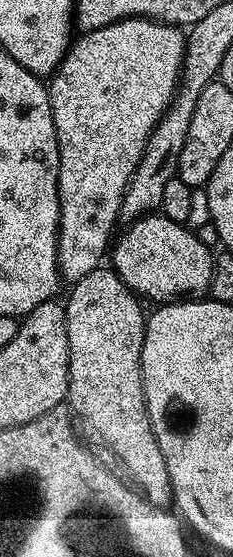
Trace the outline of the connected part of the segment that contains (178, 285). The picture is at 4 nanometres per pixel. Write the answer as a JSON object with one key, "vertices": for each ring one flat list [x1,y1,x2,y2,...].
{"vertices":[[157,211,138,217,136,221,126,224,124,228,125,234,123,234,122,237,120,234,120,236,118,236,111,245,111,261,113,257,111,268,113,272,119,274,119,276,123,279,123,283,129,289,133,290,133,292,137,294,138,298,146,299,145,297,150,297,151,300,157,301,153,303,172,303,174,301,196,301,204,298,206,294,209,293,209,288,211,287,211,275,213,274,213,258,215,253,212,248,204,245,200,239,198,239,196,232,194,232,192,228,186,227,184,224,182,224,182,222,167,219]]}

